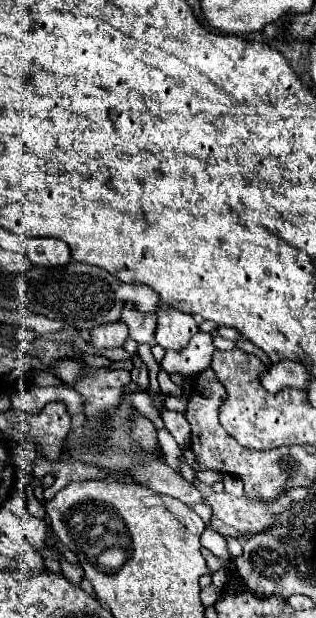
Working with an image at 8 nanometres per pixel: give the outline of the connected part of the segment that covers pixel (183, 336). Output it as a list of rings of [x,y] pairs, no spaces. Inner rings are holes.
[[[166,304],[158,310],[156,342],[164,350],[184,350],[188,340],[198,332],[198,324],[192,316],[178,312]]]

